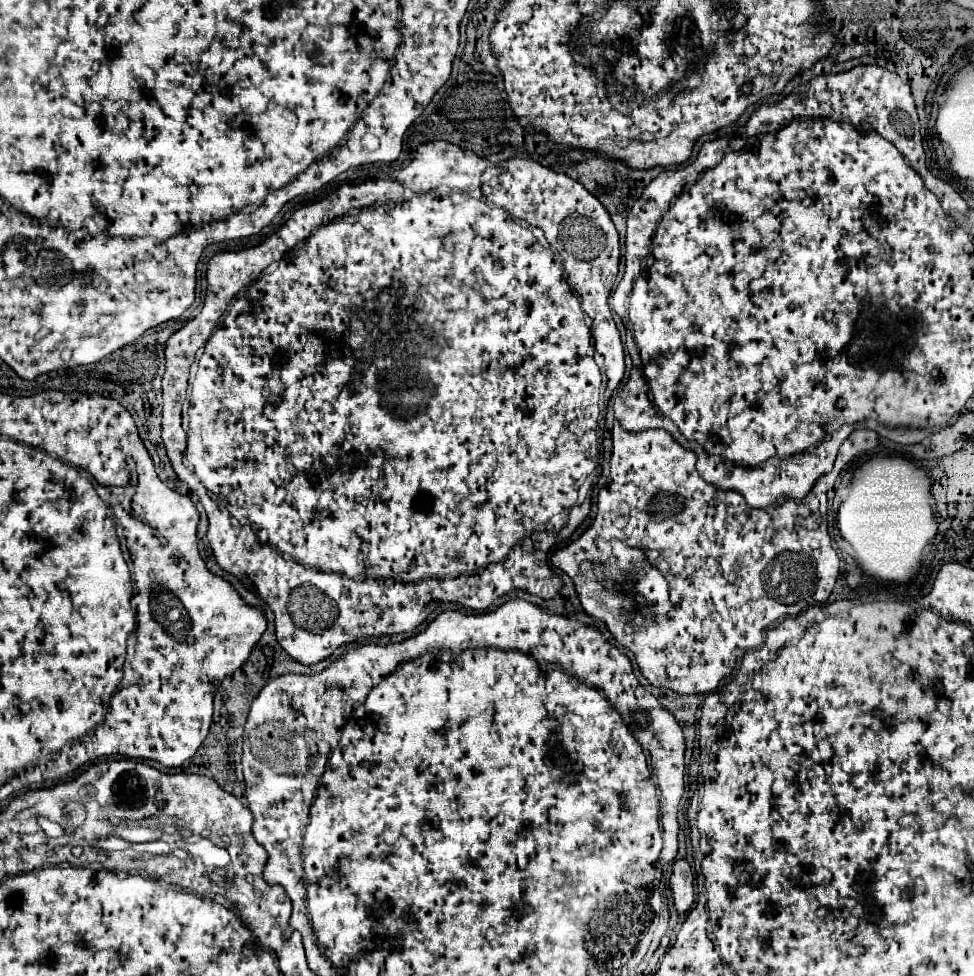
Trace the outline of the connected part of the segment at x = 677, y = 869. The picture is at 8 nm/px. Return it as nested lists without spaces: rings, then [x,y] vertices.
[[[680,859],[674,863],[672,877],[670,877],[670,889],[674,895],[674,905],[678,913],[686,913],[694,905],[694,873],[686,859]]]

